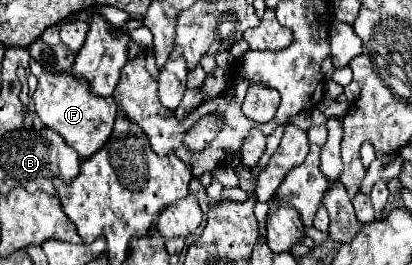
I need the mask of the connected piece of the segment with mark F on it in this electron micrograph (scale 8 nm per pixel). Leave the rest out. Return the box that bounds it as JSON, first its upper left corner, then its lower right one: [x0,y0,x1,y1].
[31,62,117,162]

